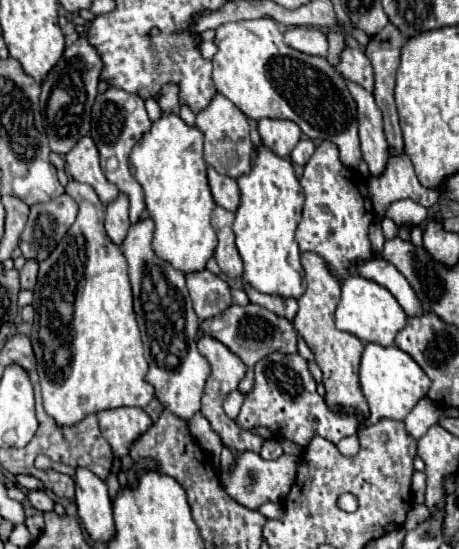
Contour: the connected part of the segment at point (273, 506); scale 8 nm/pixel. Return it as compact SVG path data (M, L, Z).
M264 503L260 509L258 509L266 519L280 519L282 517L282 507L278 503Z

